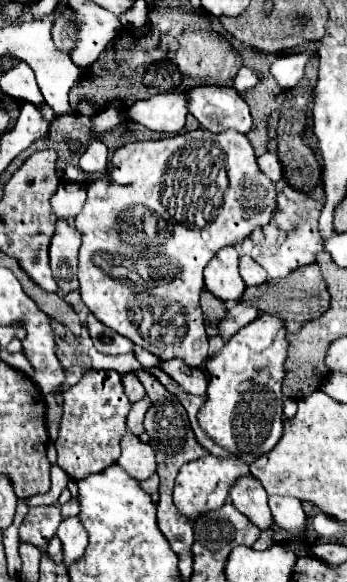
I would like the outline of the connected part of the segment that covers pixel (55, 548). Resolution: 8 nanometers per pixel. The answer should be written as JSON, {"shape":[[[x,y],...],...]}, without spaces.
{"shape":[[[53,538],[47,544],[47,554],[51,556],[51,560],[55,560],[57,564],[63,560],[63,544],[59,544],[59,538]]]}

